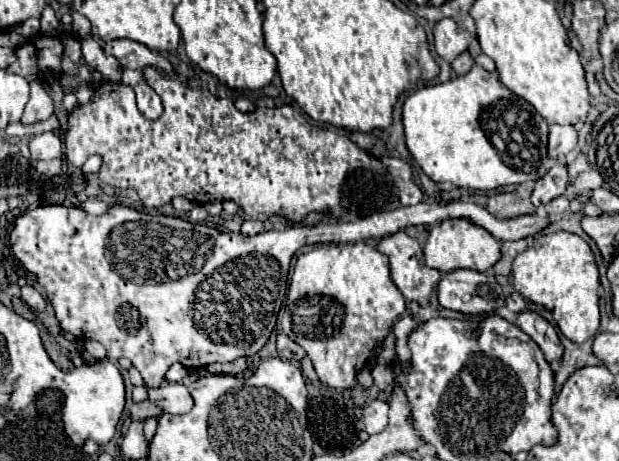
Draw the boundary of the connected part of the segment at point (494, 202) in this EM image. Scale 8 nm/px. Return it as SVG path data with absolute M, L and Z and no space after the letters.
M526 189L510 191L510 193L498 193L498 195L470 195L466 201L474 201L482 207L486 207L496 219L512 219L520 215L536 213L536 207L530 201L530 193Z

